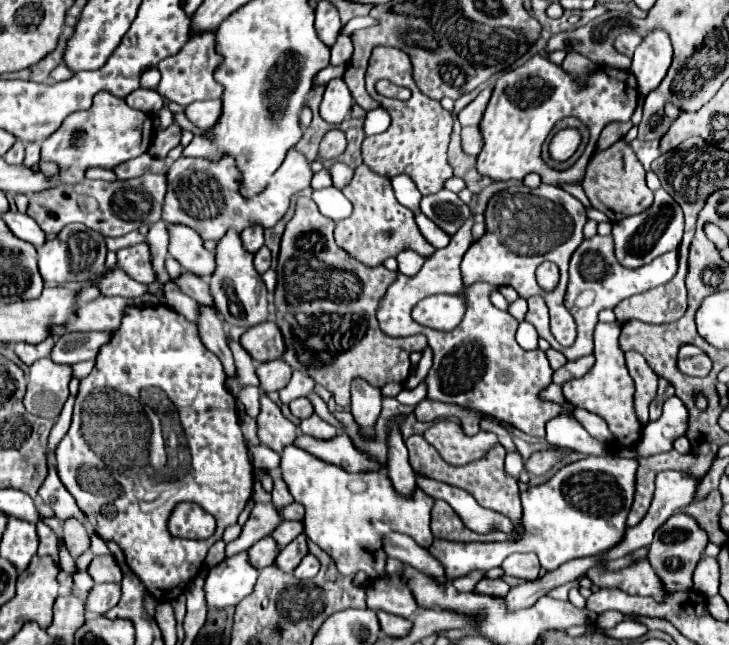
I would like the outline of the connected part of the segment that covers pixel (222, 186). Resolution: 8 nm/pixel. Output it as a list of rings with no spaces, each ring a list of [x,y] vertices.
[[[290,148],[286,156],[292,156],[290,164],[286,164],[286,170],[282,162],[282,168],[278,168],[272,176],[272,182],[254,198],[244,198],[240,194],[240,170],[228,156],[216,162],[204,158],[178,158],[166,174],[168,192],[162,208],[162,220],[168,224],[190,226],[202,236],[202,240],[216,242],[224,238],[228,228],[240,234],[244,228],[254,224],[260,224],[262,228],[276,226],[276,222],[282,220],[282,216],[288,212],[290,198],[296,194],[296,190],[302,192],[302,188],[308,188],[313,176],[308,160],[296,148]]]

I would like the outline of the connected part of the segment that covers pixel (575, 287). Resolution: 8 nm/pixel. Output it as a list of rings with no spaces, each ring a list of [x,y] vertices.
[[[596,234],[594,238],[584,240],[580,244],[580,248],[572,254],[572,260],[570,260],[570,284],[568,284],[568,292],[566,292],[566,308],[570,310],[570,314],[574,316],[574,320],[578,324],[576,342],[570,348],[564,348],[550,334],[549,310],[540,296],[531,297],[527,300],[529,312],[526,314],[526,322],[531,322],[532,326],[538,330],[540,338],[548,341],[553,349],[560,350],[568,360],[582,358],[586,354],[592,354],[592,350],[594,350],[592,332],[598,324],[598,312],[600,310],[616,308],[616,304],[622,300],[620,296],[630,298],[634,294],[640,294],[640,292],[646,292],[650,288],[666,284],[676,274],[676,268],[678,268],[678,254],[676,252],[666,252],[666,254],[658,256],[656,260],[652,260],[650,264],[640,266],[640,268],[632,268],[632,270],[624,268],[614,256],[612,236],[598,236]]]

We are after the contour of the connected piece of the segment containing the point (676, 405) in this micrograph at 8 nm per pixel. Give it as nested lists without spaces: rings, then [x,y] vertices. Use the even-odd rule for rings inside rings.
[[[672,396],[664,402],[662,416],[644,428],[636,452],[642,458],[668,452],[672,450],[676,438],[686,436],[686,430],[688,430],[688,410],[680,398]]]

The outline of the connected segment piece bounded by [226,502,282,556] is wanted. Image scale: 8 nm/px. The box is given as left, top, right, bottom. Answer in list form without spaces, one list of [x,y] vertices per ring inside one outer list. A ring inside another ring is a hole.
[[[270,502],[268,504],[256,504],[250,518],[248,518],[248,522],[242,528],[240,538],[226,544],[226,556],[234,556],[242,550],[248,550],[260,538],[272,534],[274,528],[280,522],[282,522],[282,516],[280,516],[280,512],[276,512],[276,508],[272,508]]]

